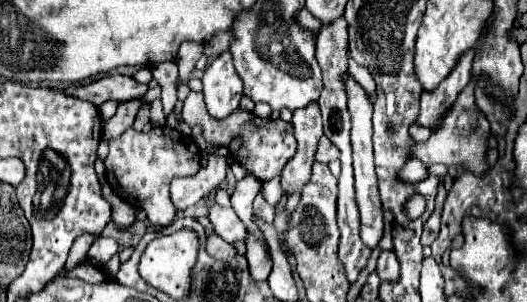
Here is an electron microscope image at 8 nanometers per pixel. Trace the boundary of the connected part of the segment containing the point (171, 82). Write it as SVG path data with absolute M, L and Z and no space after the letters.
M174 61L168 63L158 63L150 67L152 77L160 83L162 87L162 105L164 105L164 115L168 117L178 101L176 97L176 81L178 81L178 67Z

